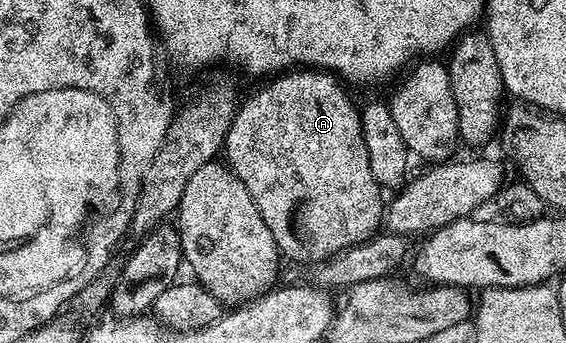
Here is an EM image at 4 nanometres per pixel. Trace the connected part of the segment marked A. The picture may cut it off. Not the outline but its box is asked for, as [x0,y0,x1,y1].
[222,68,385,260]

